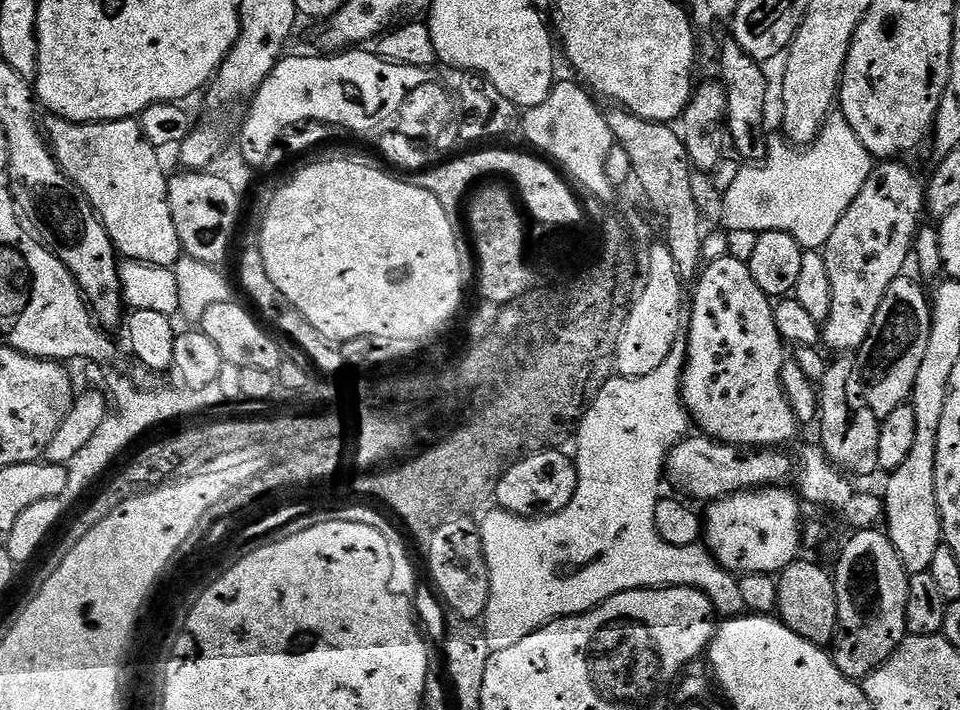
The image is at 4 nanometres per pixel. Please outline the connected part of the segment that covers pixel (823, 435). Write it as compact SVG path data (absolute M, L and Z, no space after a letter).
M834 363L827 369L824 380L818 384L820 398L820 447L825 456L838 468L858 476L868 476L879 471L878 438L880 437L879 417L863 406L854 410L848 391L854 388L848 379L854 376L854 368L848 364Z

